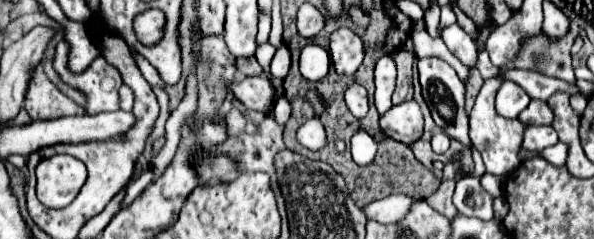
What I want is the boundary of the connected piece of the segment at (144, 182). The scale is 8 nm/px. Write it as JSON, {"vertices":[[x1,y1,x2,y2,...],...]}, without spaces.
{"vertices":[[146,171,146,173,140,175,138,179,130,181,130,185,126,187,126,193,124,193,124,197,122,197,120,209,126,209,128,205,132,205,132,203,142,195,142,191,152,183,152,179,154,179,154,173,152,173,152,171]]}

